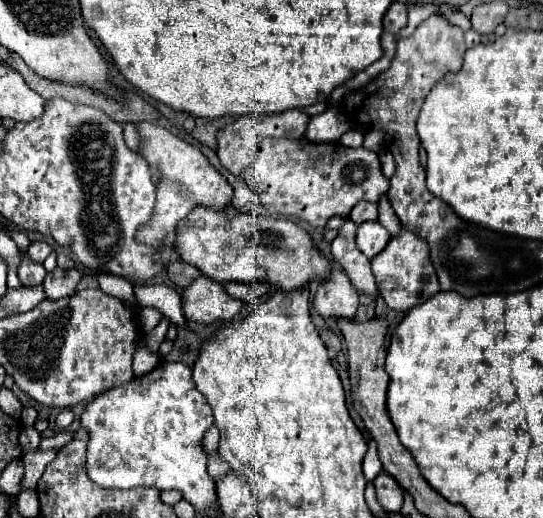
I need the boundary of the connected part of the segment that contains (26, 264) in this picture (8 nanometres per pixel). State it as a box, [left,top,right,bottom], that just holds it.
[18,254,46,286]

